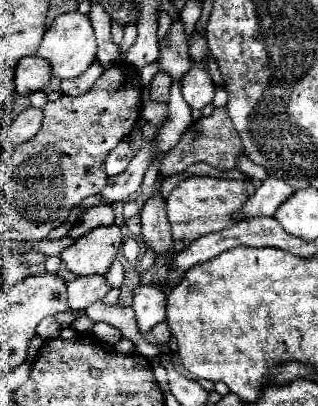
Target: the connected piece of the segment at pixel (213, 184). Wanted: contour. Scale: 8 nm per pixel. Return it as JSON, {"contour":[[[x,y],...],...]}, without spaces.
{"contour":[[[193,176],[185,178],[167,198],[167,218],[171,224],[171,238],[173,238],[173,252],[183,252],[193,240],[211,234],[221,232],[225,228],[231,228],[233,224],[245,220],[243,204],[255,194],[253,182],[241,182],[241,180],[219,180],[211,176]]]}

